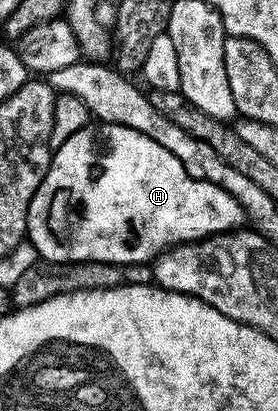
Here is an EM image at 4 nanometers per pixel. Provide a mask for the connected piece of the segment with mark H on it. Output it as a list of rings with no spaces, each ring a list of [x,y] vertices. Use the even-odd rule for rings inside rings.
[[[103,123],[97,125],[97,130],[85,128],[74,132],[70,140],[66,140],[61,146],[55,147],[52,163],[44,177],[42,187],[43,197],[48,197],[48,226],[44,222],[33,221],[30,226],[30,242],[36,245],[36,250],[45,258],[48,264],[63,264],[65,262],[110,262],[113,264],[125,264],[124,262],[145,262],[151,263],[160,257],[165,250],[181,245],[185,242],[199,242],[201,238],[210,238],[213,234],[226,234],[239,231],[239,226],[246,222],[243,208],[237,199],[228,191],[221,187],[216,187],[214,183],[206,182],[200,178],[195,178],[183,166],[182,160],[168,152],[166,148],[158,144],[155,140],[150,140],[149,136],[144,136],[142,132],[133,130],[116,123]]]

